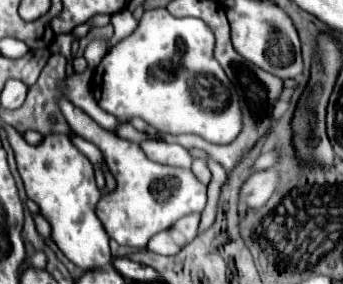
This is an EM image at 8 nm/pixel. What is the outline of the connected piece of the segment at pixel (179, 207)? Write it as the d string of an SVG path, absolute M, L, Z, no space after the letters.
M57 99L57 107L69 127L81 135L83 139L97 145L105 157L109 171L113 173L117 187L113 191L105 191L97 203L97 217L105 225L105 231L115 239L119 245L127 247L147 247L147 241L157 235L159 231L169 229L181 215L203 211L207 203L207 187L193 175L191 169L183 167L169 167L151 161L137 143L125 141L103 127L99 127L89 115L81 109L73 107L67 99Z

